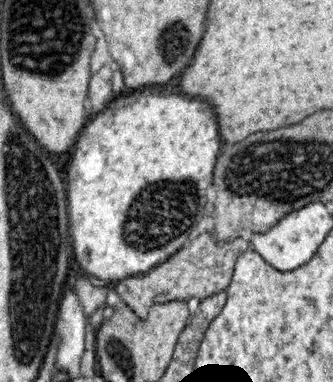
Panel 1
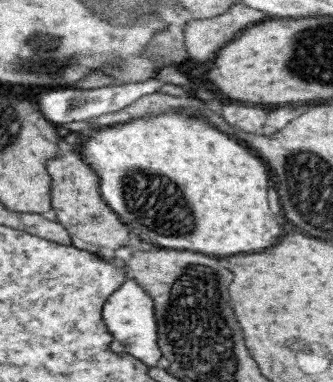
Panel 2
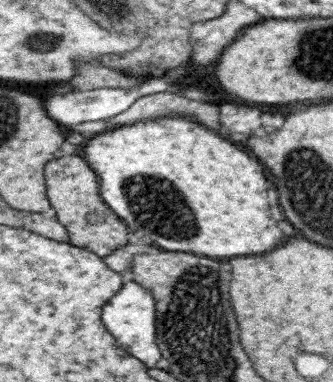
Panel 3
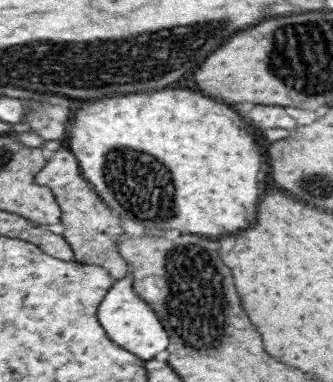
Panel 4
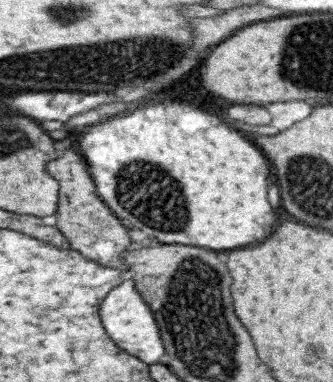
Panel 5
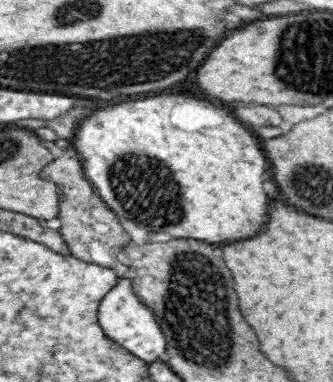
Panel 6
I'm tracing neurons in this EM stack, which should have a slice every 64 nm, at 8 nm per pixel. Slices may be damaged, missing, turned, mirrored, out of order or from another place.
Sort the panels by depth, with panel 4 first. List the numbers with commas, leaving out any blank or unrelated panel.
4, 1, 6, 5, 2, 3

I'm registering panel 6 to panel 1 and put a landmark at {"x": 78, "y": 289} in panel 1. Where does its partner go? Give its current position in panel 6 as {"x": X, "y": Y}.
{"x": 62, "y": 110}

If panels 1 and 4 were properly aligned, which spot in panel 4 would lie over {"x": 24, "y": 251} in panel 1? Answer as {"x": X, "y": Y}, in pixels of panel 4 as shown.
{"x": 96, "y": 54}

